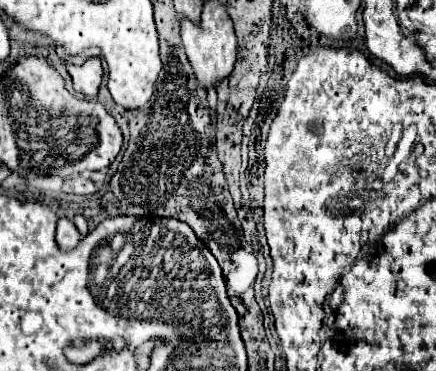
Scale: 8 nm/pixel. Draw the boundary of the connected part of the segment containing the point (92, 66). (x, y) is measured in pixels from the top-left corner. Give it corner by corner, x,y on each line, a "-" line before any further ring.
90,56
82,66
66,64
66,68
68,68
68,74
72,76
76,92
80,92
80,94
84,94
88,98
94,98
98,94
102,74
104,74
98,56

